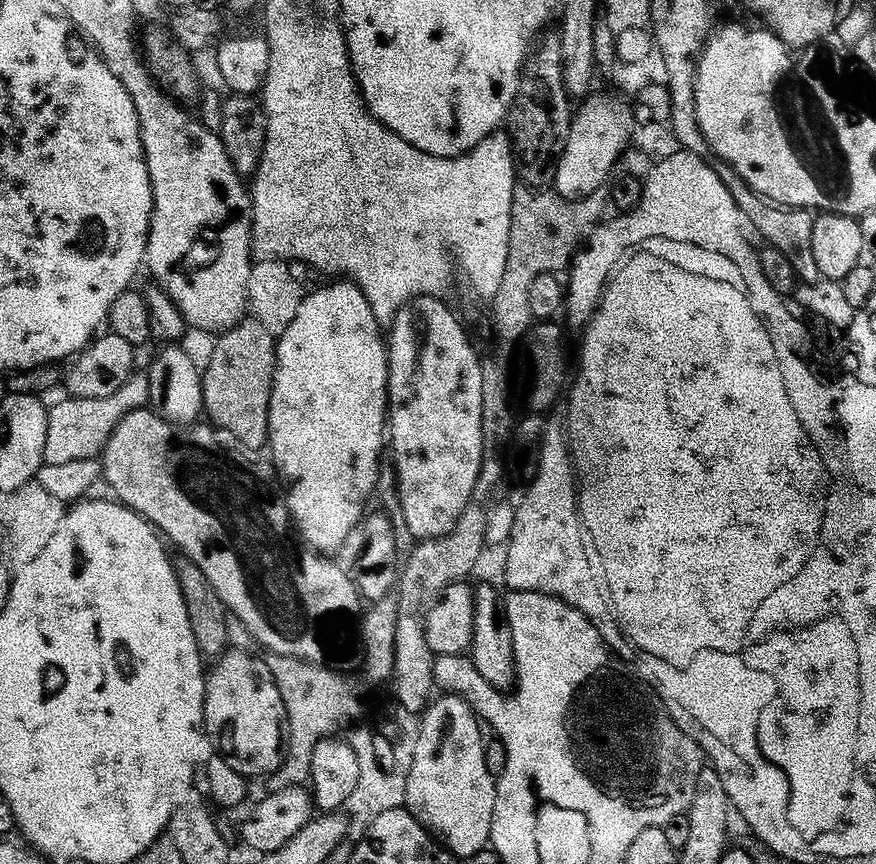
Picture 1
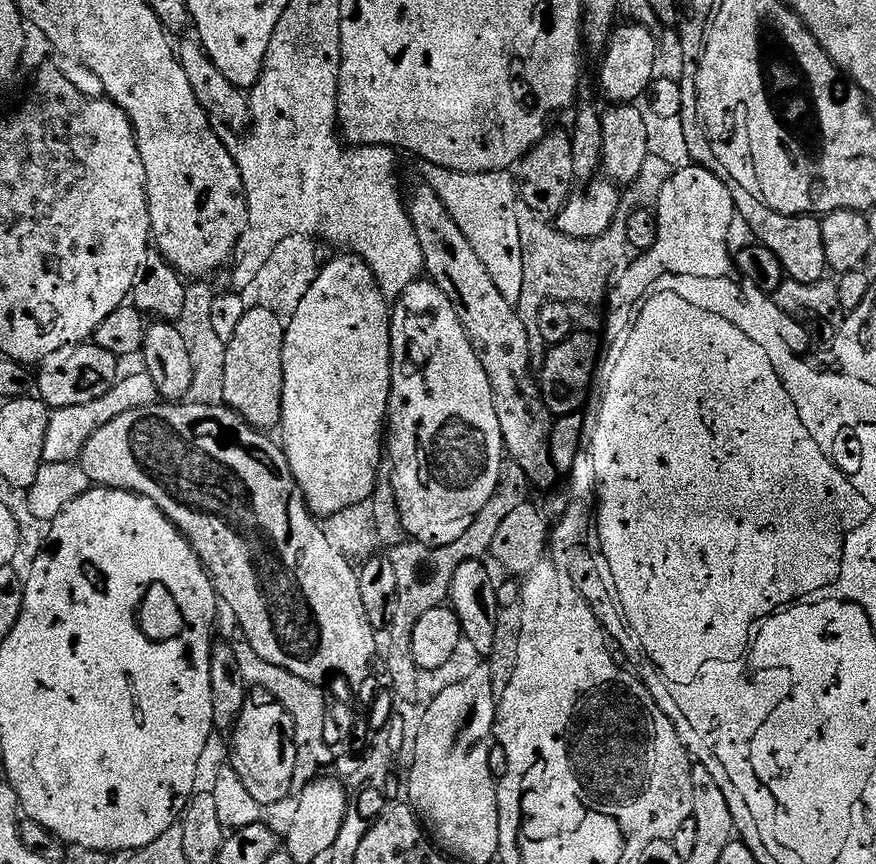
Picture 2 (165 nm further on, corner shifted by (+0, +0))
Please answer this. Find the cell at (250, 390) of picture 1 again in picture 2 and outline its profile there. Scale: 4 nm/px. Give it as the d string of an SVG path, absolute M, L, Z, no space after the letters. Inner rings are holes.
M248 308L242 322L238 322L238 330L234 330L234 338L226 342L228 349L222 374L224 404L251 428L272 430L282 418L282 350L285 331L285 321L270 310Z

